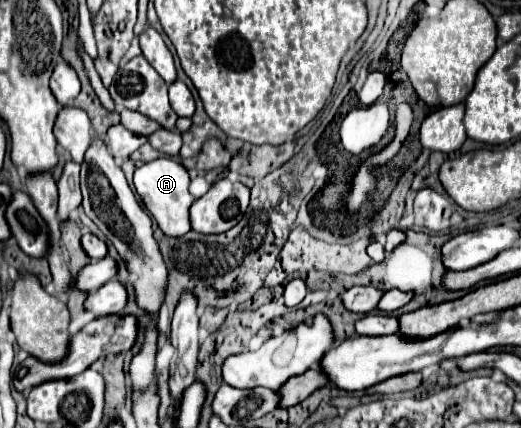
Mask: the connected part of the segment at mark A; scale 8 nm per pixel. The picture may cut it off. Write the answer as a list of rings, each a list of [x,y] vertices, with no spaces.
[[[169,157],[149,161],[135,171],[133,183],[137,187],[137,193],[141,195],[141,201],[145,203],[145,207],[149,209],[149,213],[157,221],[159,229],[167,237],[183,237],[185,233],[191,231],[189,207],[193,203],[193,197],[189,193],[189,173],[181,163],[177,163]]]

